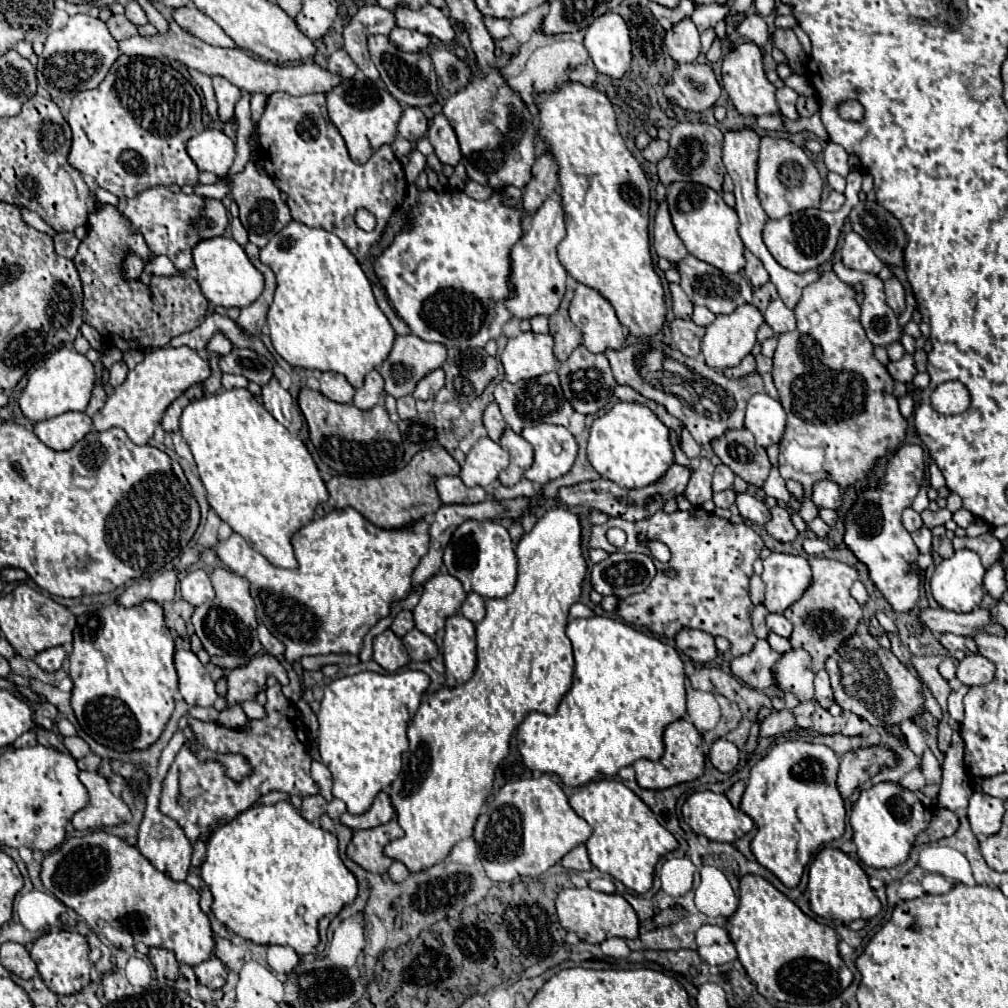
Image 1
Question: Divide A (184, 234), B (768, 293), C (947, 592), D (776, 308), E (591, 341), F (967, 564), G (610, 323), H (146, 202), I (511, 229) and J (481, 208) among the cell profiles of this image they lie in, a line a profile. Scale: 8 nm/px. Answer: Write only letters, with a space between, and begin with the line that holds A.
A H
B
C F
D
E G
I J

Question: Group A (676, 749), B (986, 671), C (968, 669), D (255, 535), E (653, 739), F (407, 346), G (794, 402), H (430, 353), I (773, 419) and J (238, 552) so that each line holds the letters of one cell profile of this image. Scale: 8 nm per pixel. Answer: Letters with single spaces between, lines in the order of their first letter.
A
B C
D
E
F H
G
I
J

